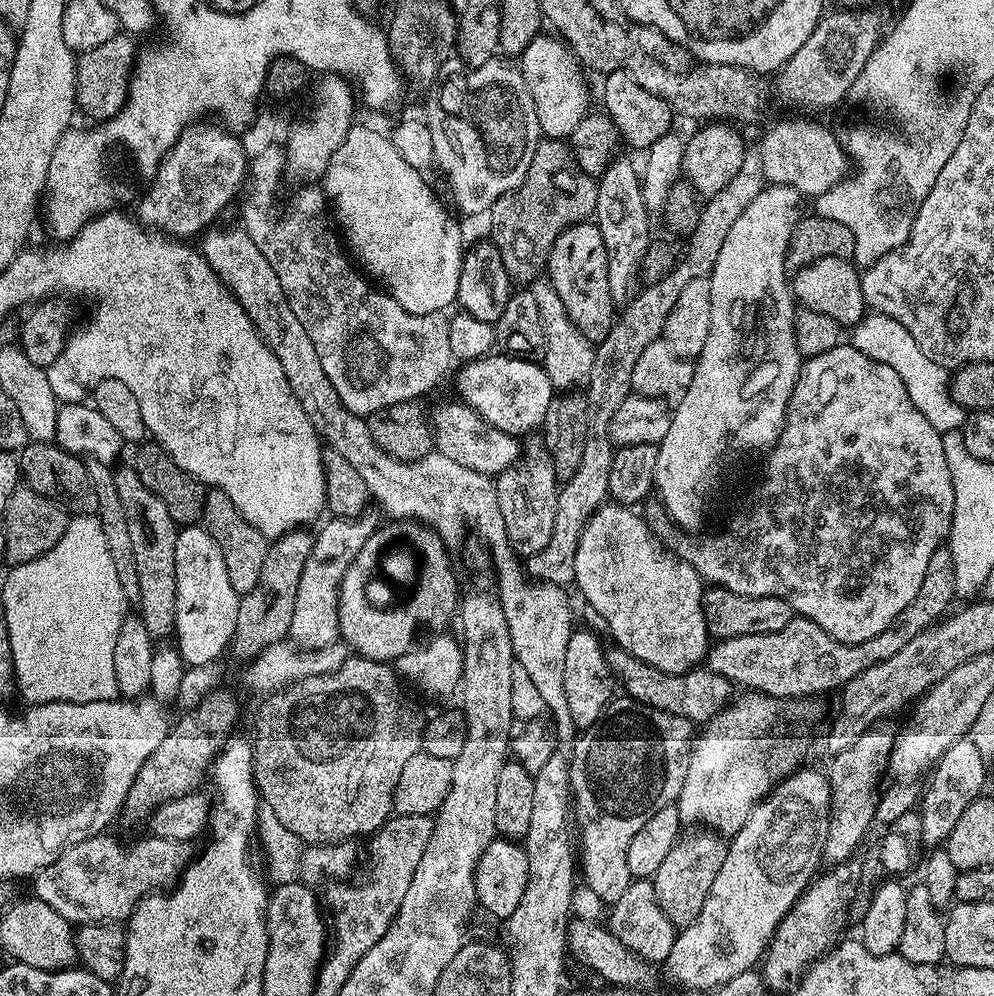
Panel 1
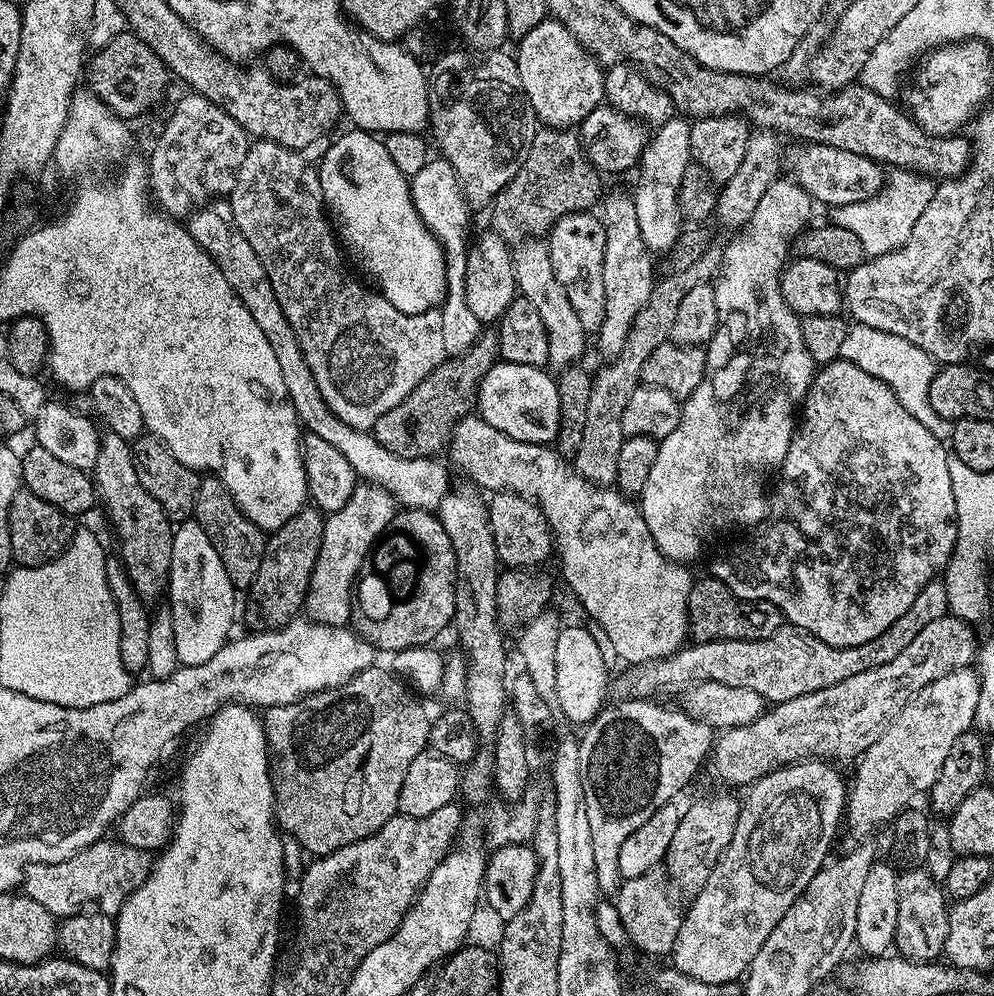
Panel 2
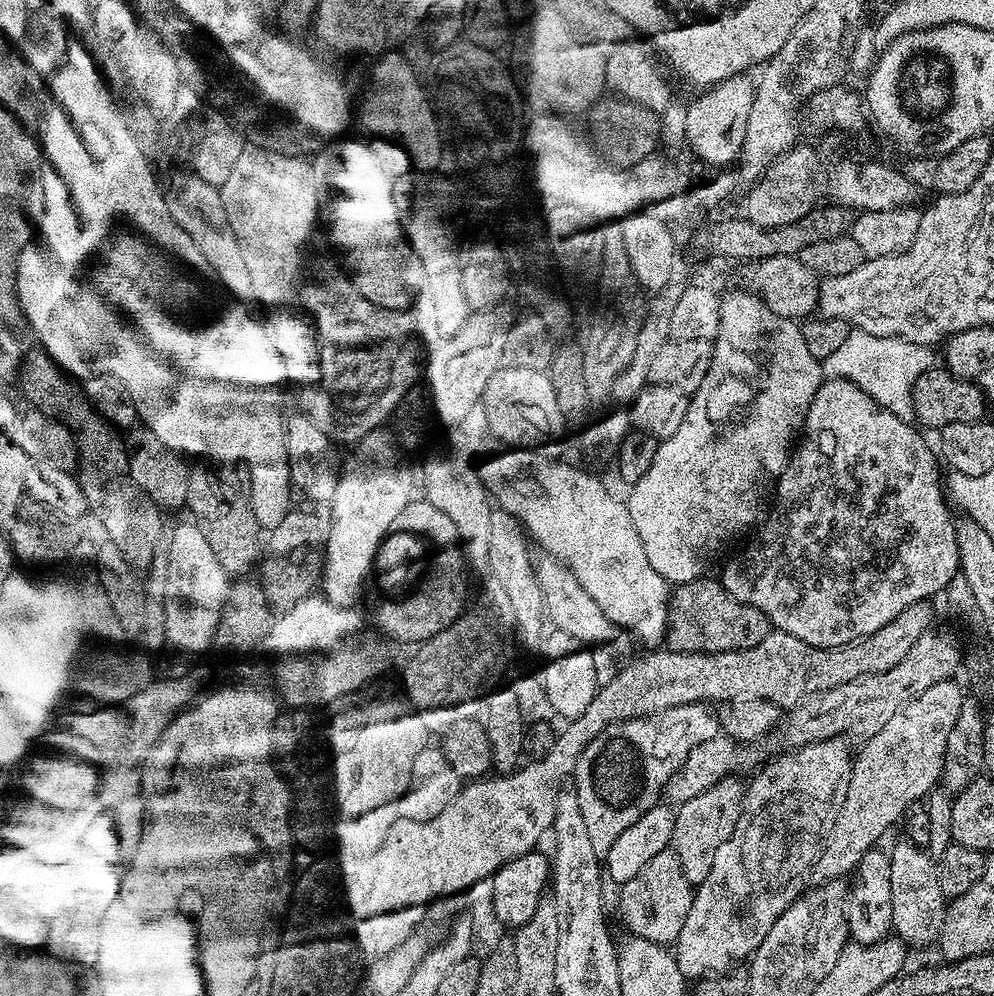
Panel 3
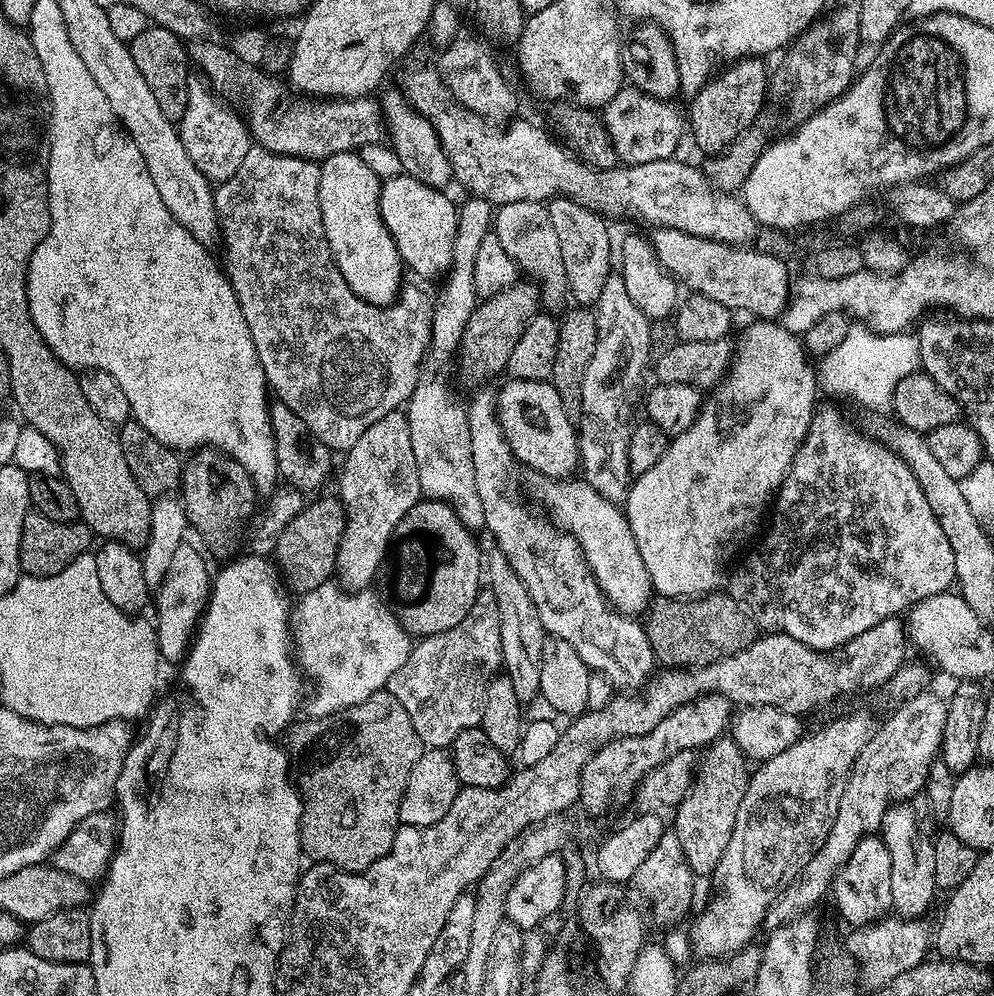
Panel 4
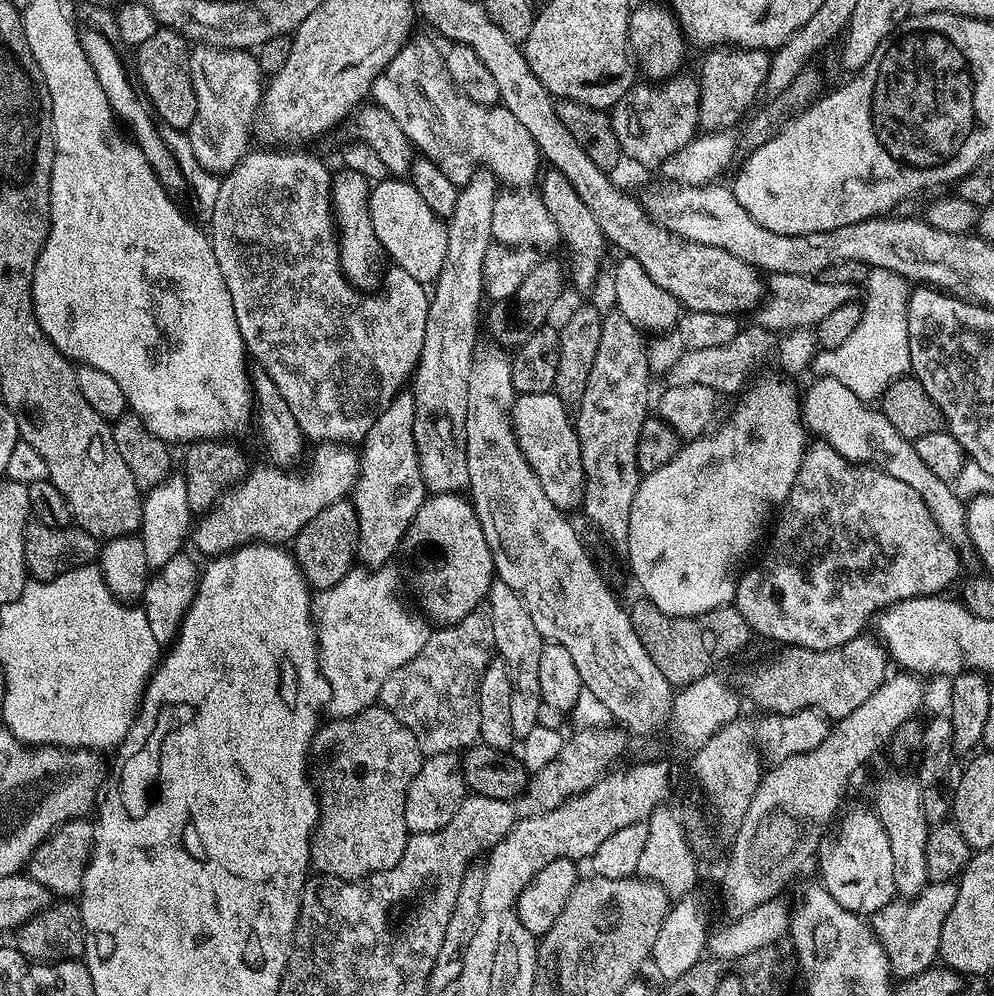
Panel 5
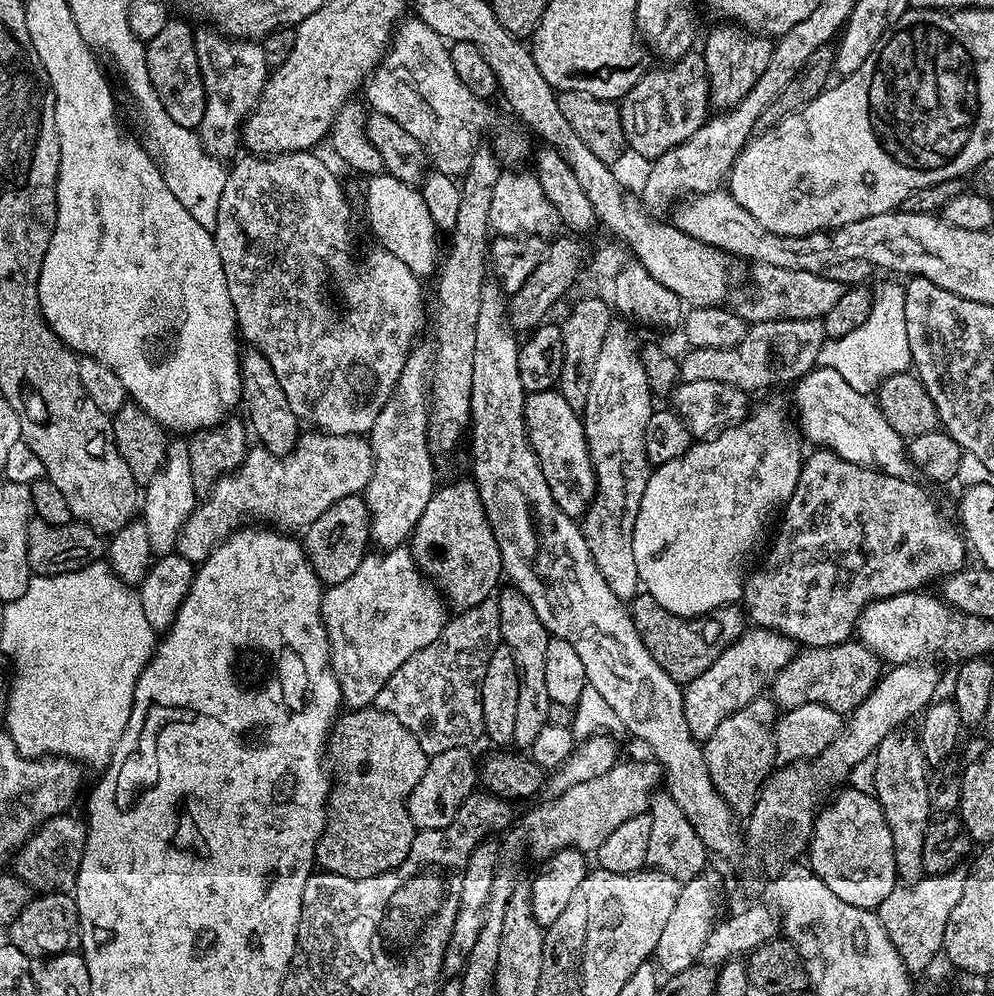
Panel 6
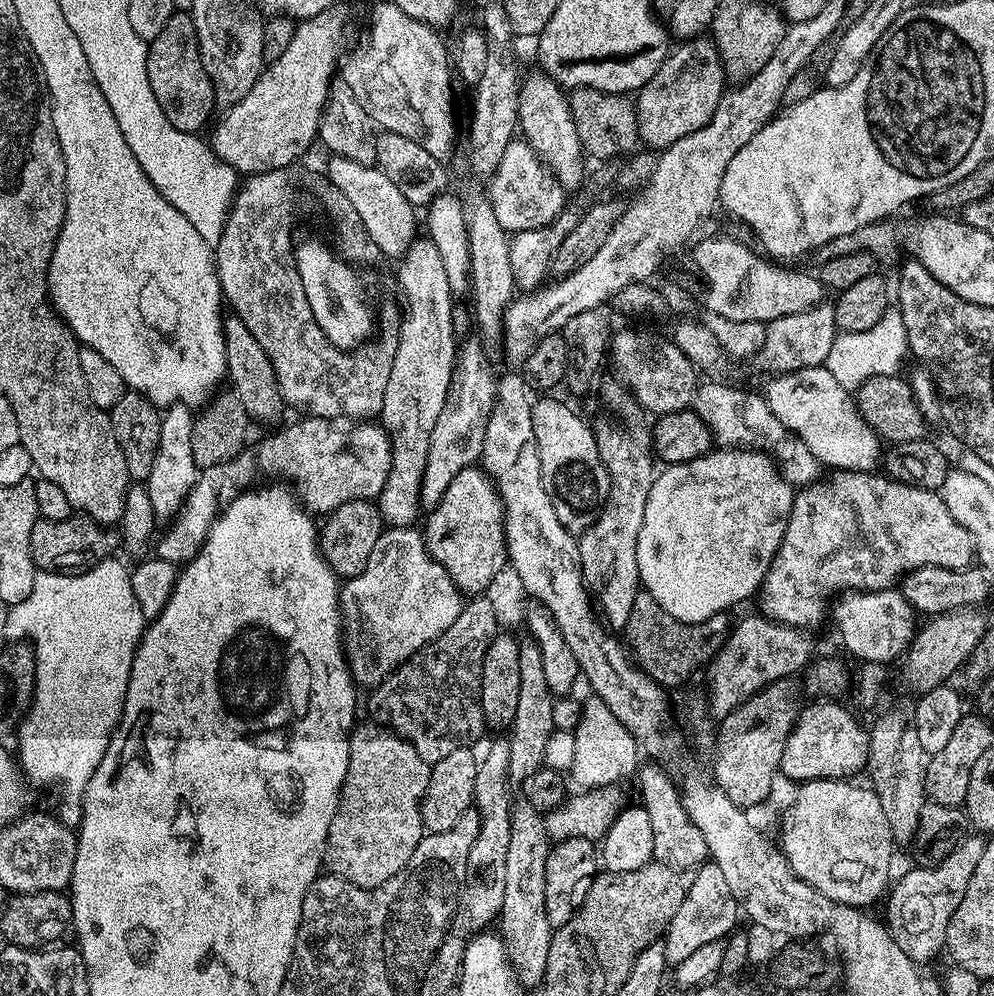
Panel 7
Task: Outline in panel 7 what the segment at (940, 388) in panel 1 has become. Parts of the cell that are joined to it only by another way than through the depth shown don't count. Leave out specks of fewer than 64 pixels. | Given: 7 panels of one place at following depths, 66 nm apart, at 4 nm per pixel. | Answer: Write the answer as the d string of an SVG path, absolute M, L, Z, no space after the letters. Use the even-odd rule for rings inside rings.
M892 306L869 330L839 333L827 354L824 367L843 388L855 390L871 377L895 375L908 353L905 323L900 310Z

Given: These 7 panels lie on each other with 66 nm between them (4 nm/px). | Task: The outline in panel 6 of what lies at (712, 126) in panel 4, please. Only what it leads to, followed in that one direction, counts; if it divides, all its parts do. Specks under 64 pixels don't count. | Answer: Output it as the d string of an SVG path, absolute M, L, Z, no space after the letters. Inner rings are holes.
M724 22L721 28L716 28L704 40L702 55L708 70L708 81L710 82L711 107L716 110L727 110L736 108L746 94L758 82L762 70L770 62L773 41L767 36L753 34L746 28L733 26Z

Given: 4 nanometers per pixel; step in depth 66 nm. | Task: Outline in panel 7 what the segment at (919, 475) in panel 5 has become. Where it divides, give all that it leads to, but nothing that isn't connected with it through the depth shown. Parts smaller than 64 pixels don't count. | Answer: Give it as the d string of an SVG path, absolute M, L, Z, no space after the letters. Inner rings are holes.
M824 366L807 368L797 372L787 372L785 376L772 376L769 381L766 399L774 418L778 418L780 425L800 441L807 455L820 461L821 465L828 467L829 464L829 469L842 472L870 472L881 463L882 441L880 437L860 417L860 411L856 409L856 401L850 395L849 389L843 388L831 376L830 370Z

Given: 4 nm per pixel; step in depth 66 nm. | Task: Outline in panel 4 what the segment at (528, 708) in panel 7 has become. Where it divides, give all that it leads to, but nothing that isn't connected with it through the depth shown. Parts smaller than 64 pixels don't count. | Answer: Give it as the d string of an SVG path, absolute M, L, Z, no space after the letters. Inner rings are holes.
M496 554L492 564L490 560L490 590L498 602L500 615L500 633L502 634L503 667L510 682L514 682L514 694L518 694L521 705L527 706L536 696L540 695L539 678L541 677L542 650L546 633L538 618L538 610L518 574L501 554Z

